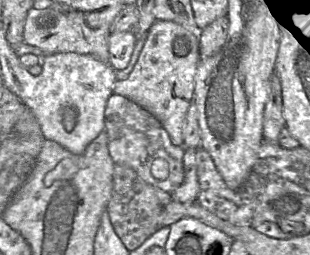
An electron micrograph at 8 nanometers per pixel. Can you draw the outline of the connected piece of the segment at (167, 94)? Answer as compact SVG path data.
M156 20L146 35L144 48L129 78L116 81L114 92L153 114L176 146L184 144L187 113L194 101L195 75L200 60L201 28L185 28L170 20Z

